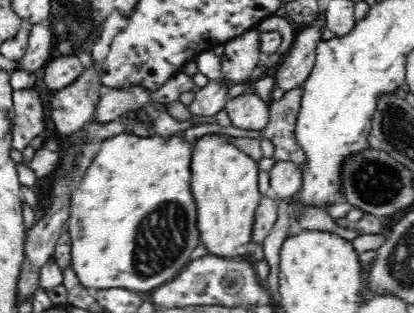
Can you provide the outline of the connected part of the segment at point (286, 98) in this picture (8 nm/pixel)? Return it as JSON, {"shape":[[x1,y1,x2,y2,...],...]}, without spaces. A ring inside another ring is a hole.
{"shape":[[300,85,286,91,280,100,272,100,269,105,270,122,262,130,264,138,269,138,274,143,276,150,274,157,278,161,295,162,300,167,308,162,308,157,303,152,302,145,298,144,298,137,294,133,303,91,304,86]]}

